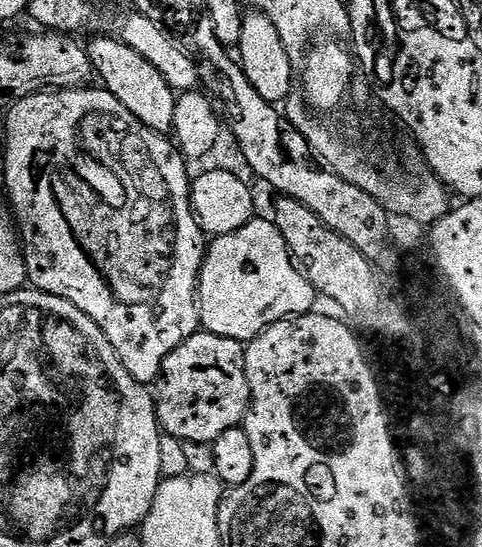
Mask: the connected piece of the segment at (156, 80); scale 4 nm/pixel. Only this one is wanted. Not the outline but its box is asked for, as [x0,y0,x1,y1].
[85,33,177,135]

